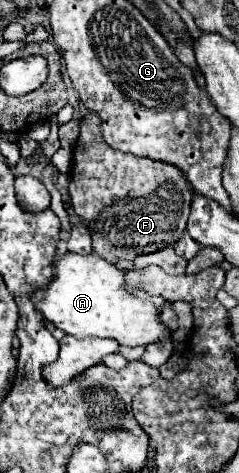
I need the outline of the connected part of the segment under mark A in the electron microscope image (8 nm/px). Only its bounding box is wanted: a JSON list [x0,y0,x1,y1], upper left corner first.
[32,253,168,347]

